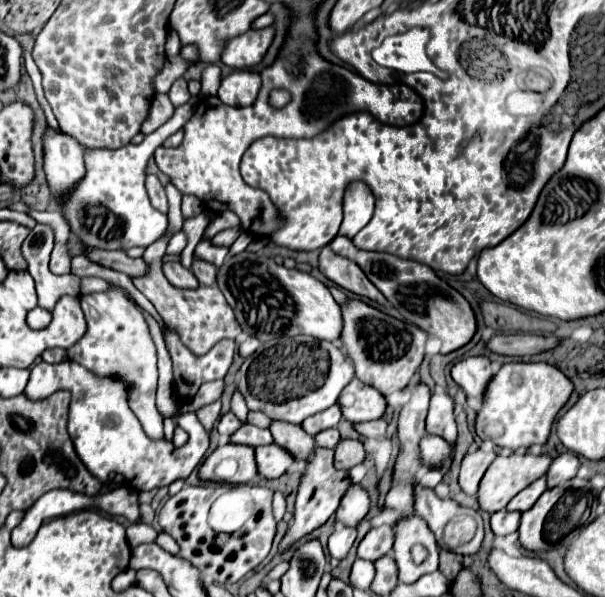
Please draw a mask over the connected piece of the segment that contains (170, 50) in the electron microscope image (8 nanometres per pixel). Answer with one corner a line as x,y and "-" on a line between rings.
168,27
168,36
165,44
166,56
175,56
180,52
181,43
177,33

